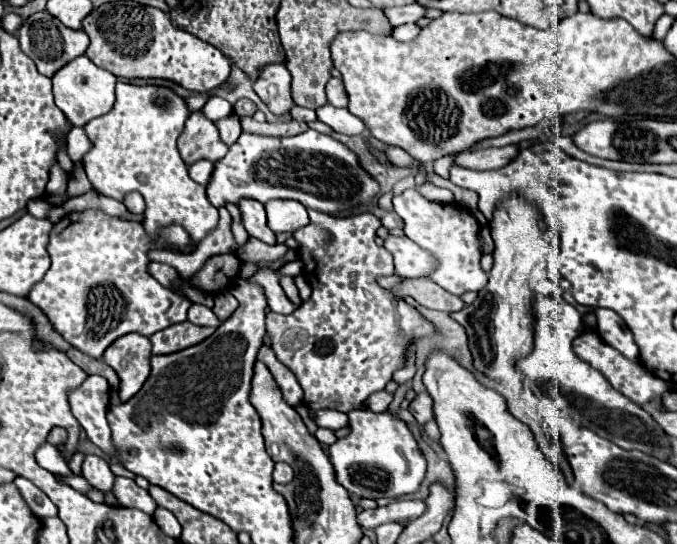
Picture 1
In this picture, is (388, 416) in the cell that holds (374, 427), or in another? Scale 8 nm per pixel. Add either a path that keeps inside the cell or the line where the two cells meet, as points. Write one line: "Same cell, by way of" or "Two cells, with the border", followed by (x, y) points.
Same cell, by way of (381, 424)

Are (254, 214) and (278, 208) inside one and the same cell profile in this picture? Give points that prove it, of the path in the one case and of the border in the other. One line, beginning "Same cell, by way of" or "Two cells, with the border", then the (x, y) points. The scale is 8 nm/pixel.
Two cells, with the border (264, 204), (267, 225), (276, 234)

